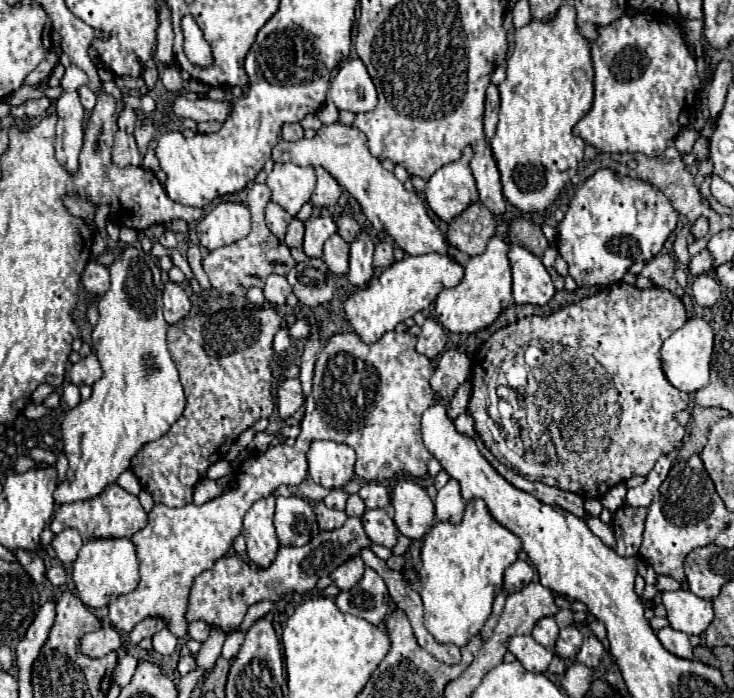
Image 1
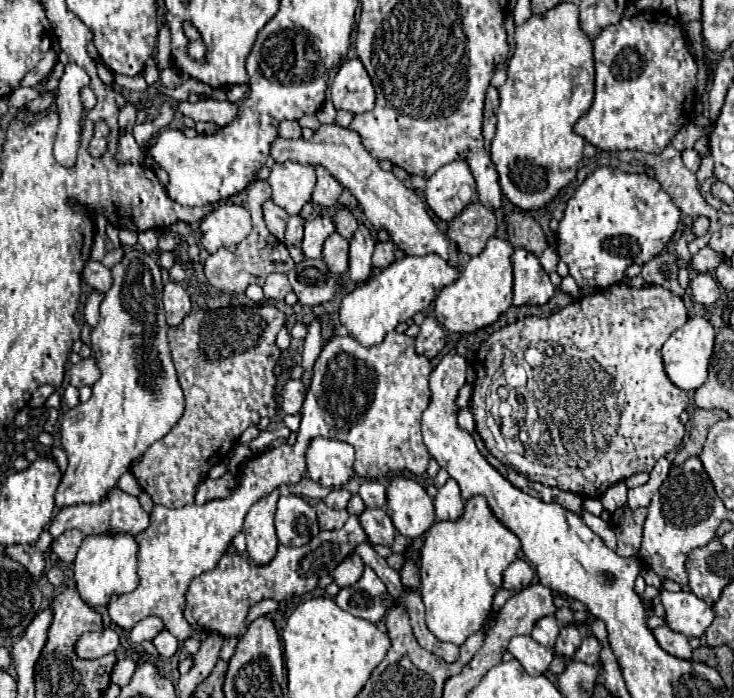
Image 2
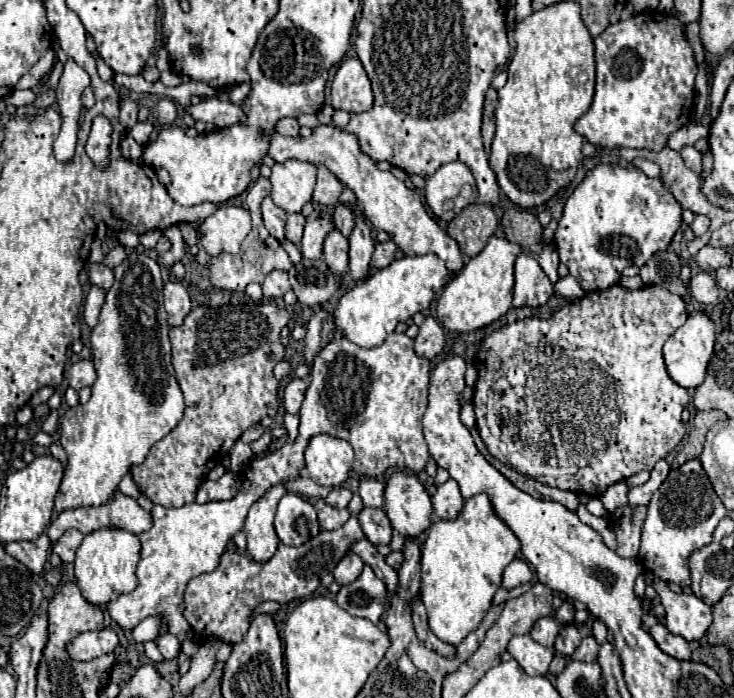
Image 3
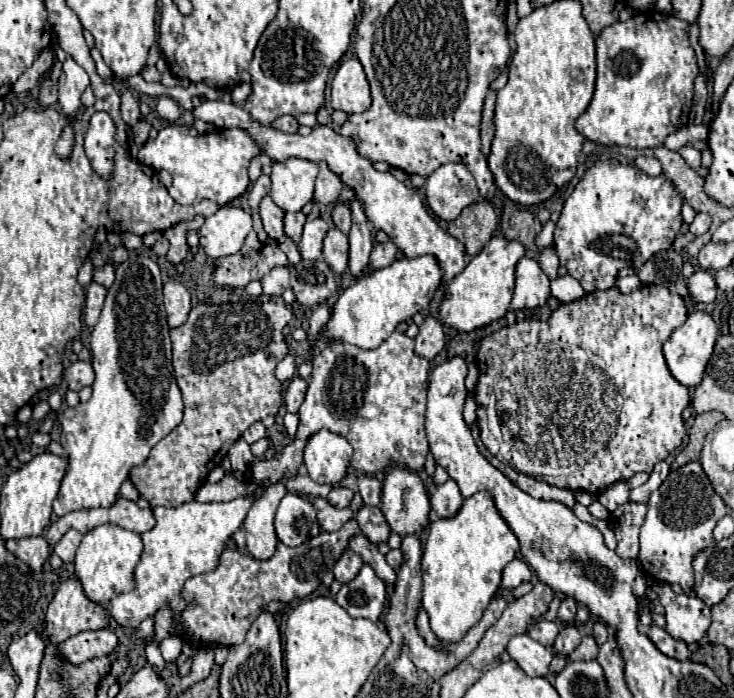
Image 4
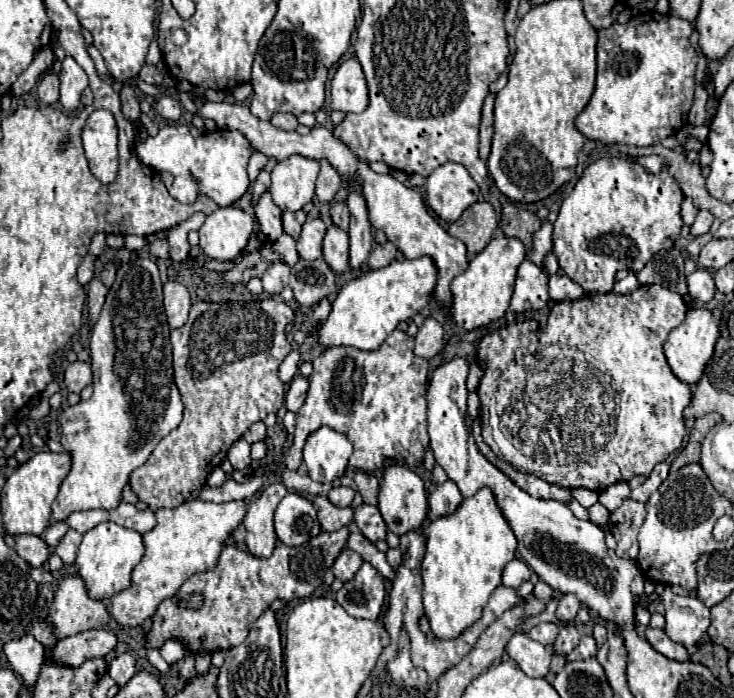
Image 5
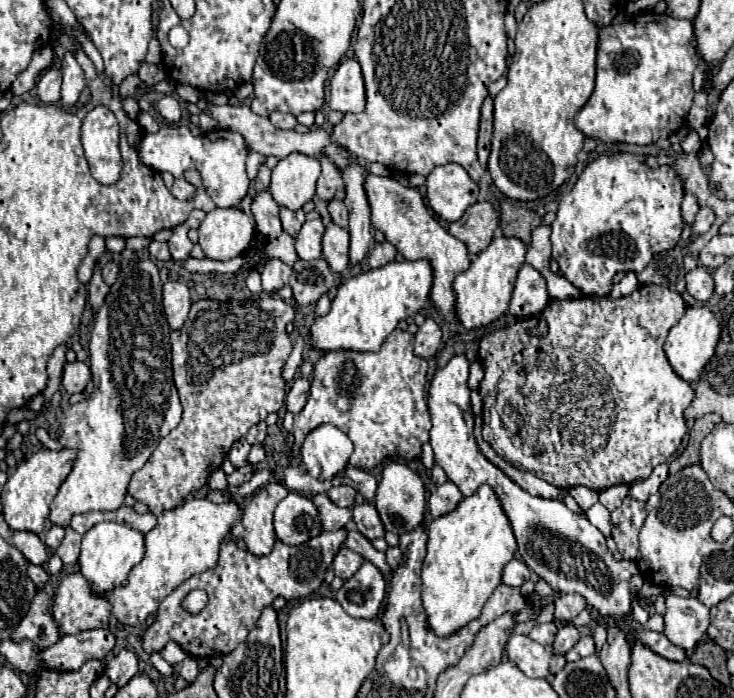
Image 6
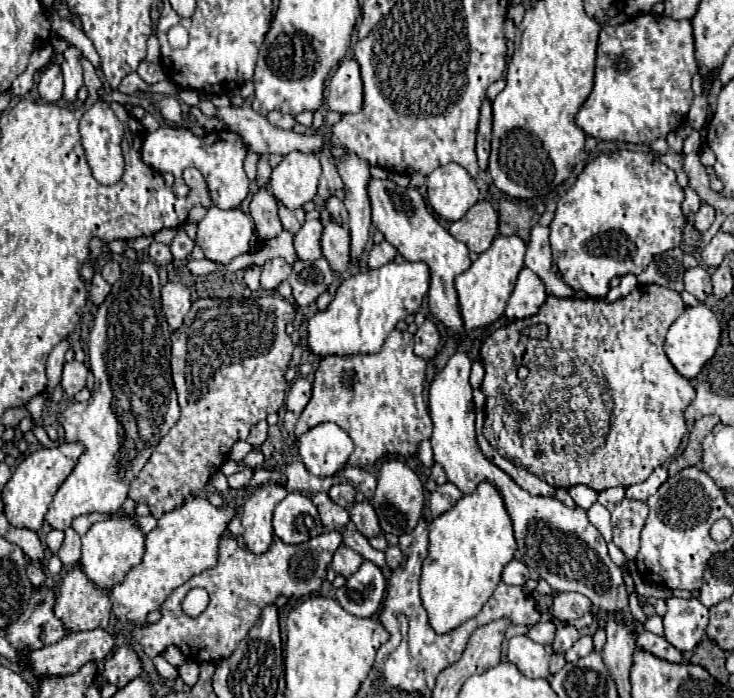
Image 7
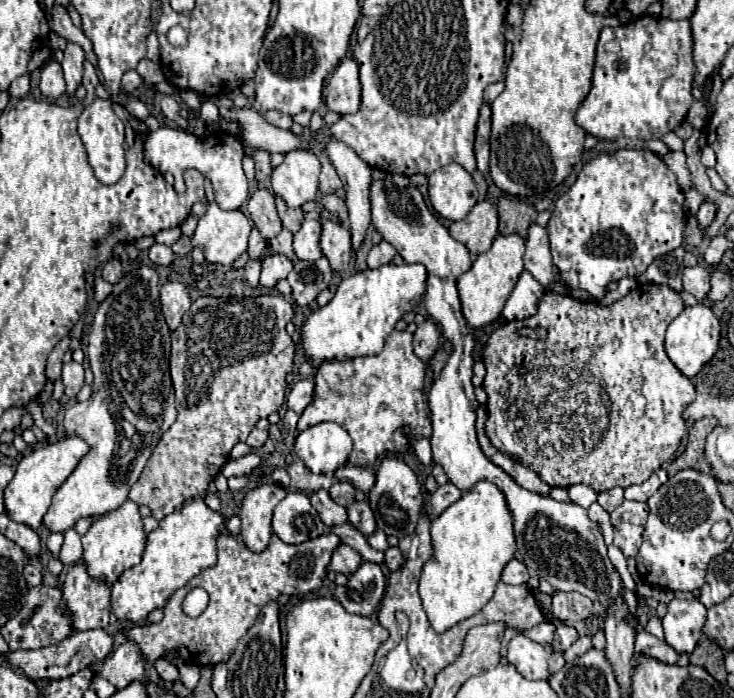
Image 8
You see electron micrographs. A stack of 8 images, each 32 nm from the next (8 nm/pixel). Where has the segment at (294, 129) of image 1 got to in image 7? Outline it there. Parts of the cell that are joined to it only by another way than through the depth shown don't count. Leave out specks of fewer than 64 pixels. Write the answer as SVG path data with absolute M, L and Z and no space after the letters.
M276 110L268 114L268 120L270 120L274 126L278 126L278 128L284 128L284 130L288 130L288 128L292 128L292 126L296 124L296 120L294 120L294 116L292 116L292 114L276 112Z

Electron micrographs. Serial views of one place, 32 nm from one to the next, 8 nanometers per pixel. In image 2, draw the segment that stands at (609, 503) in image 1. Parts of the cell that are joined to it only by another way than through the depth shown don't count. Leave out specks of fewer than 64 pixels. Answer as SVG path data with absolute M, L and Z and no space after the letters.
M620 482L620 484L614 484L606 490L606 494L600 497L600 501L603 503L604 509L611 509L613 513L617 508L626 504L626 484Z

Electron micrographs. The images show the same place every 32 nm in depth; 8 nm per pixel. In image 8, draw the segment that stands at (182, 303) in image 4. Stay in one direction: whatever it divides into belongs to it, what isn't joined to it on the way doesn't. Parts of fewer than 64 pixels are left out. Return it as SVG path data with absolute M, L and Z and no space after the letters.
M166 282L160 288L160 304L162 304L162 314L164 314L170 330L176 330L182 322L182 316L190 308L190 294L184 284Z

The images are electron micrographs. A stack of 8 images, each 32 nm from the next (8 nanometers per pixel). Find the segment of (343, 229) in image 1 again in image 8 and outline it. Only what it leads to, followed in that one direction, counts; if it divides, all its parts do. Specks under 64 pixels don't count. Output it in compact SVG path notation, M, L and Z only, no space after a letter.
M336 194L324 196L324 198L322 198L322 206L324 206L330 214L334 214L342 224L348 222L348 210L346 210L346 204L344 204L344 200L338 198Z

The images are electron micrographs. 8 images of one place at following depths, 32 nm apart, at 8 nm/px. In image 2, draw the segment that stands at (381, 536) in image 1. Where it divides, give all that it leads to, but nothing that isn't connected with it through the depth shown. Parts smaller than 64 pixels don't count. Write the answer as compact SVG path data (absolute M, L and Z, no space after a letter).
M366 508L360 514L360 524L362 524L370 544L392 546L394 536L396 536L396 528L394 528L394 524L392 524L386 510L382 510L382 508Z

